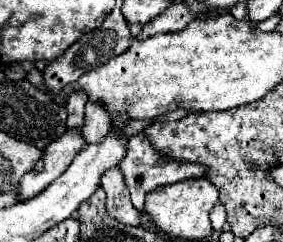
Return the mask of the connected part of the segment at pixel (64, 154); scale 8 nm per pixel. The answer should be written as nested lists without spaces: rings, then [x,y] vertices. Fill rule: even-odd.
[[[67,130],[61,138],[57,138],[57,142],[51,142],[43,150],[43,158],[39,158],[37,164],[33,166],[33,170],[29,170],[21,178],[19,188],[17,188],[17,202],[35,198],[53,180],[57,180],[67,170],[67,166],[75,158],[75,154],[83,148],[83,144],[85,142],[83,142],[79,130]]]

